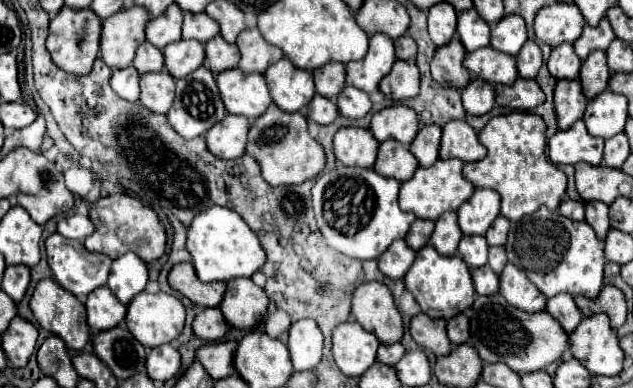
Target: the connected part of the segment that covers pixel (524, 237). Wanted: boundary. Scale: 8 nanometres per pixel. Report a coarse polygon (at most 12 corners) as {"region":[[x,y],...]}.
{"region":[[546,206],[504,248],[546,298],[596,298],[604,242]]}

